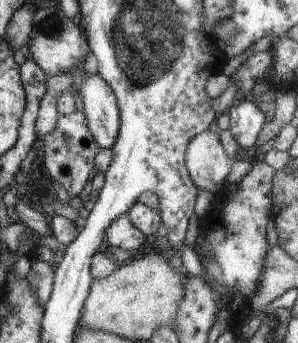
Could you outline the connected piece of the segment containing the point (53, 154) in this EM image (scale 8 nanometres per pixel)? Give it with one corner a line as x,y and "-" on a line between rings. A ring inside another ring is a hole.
74,111
69,115
59,115
54,130
43,136
41,140
42,148
44,148
46,174
52,178
53,184
63,186
70,197
78,196
90,178
93,158
99,149
94,137
88,130
84,113

